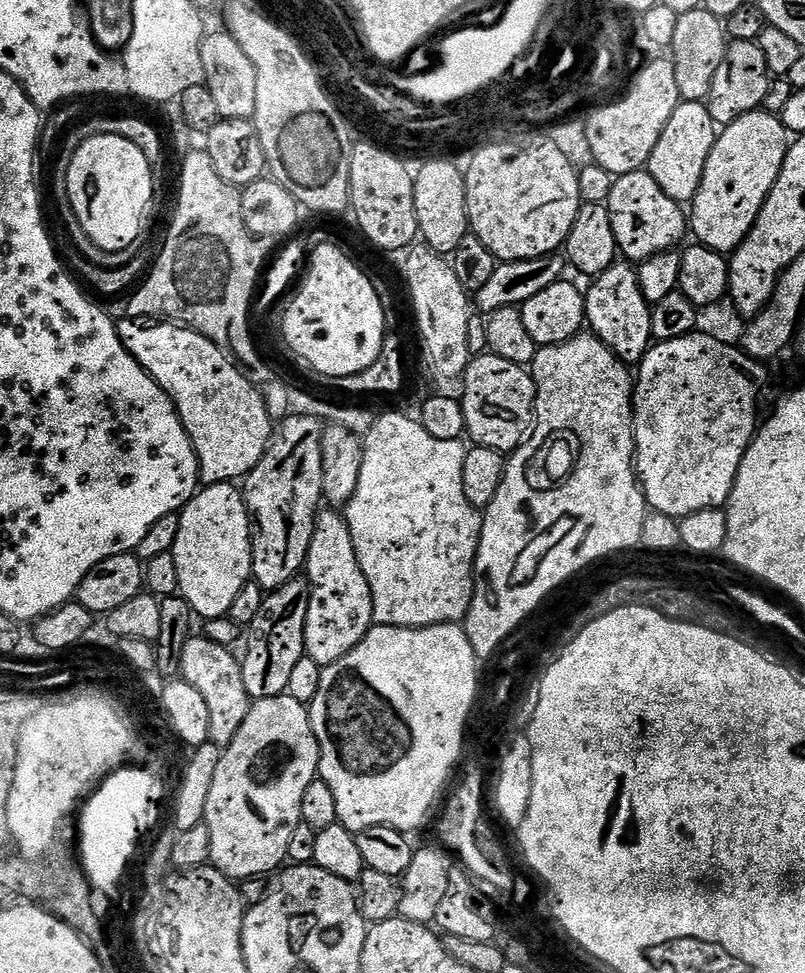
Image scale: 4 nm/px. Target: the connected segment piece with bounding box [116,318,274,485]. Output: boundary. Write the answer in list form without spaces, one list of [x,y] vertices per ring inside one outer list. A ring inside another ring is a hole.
[[[148,318],[127,319],[117,323],[118,338],[174,402],[176,413],[184,423],[186,434],[196,451],[201,481],[205,485],[243,481],[254,470],[254,466],[258,466],[258,462],[264,459],[274,439],[274,421],[267,412],[261,389],[247,380],[249,377],[237,367],[233,357],[221,345],[206,338],[201,332],[175,322],[153,322]]]

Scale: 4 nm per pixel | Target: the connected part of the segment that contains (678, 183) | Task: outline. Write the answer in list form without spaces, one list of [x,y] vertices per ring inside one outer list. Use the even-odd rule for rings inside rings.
[[[686,100],[680,103],[674,110],[666,130],[662,130],[662,138],[658,138],[658,146],[654,146],[654,154],[650,154],[646,170],[662,186],[662,190],[670,198],[674,198],[676,203],[684,206],[695,198],[700,189],[702,174],[706,170],[706,162],[710,158],[710,150],[714,150],[716,137],[718,135],[718,125],[715,118],[710,114],[707,103],[699,100]]]

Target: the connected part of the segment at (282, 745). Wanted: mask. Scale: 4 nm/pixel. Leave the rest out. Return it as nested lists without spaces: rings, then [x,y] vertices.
[[[287,694],[255,701],[249,707],[248,713],[246,714],[246,722],[242,722],[238,734],[234,734],[232,741],[221,751],[218,770],[214,770],[214,782],[210,782],[210,798],[206,798],[206,810],[204,811],[202,823],[209,828],[211,867],[217,868],[218,871],[226,874],[234,882],[243,882],[253,878],[264,878],[267,872],[273,871],[272,873],[275,873],[285,863],[292,835],[295,834],[296,828],[302,824],[302,800],[306,795],[307,787],[318,779],[319,770],[320,747],[318,746],[318,738],[312,729],[312,717],[306,705]]]

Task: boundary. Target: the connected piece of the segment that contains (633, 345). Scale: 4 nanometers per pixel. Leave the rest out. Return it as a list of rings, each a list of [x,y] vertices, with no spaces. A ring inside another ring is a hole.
[[[628,262],[614,263],[589,284],[592,285],[586,288],[584,292],[584,318],[591,335],[597,336],[623,364],[629,366],[639,365],[648,349],[652,347],[654,337],[652,334],[653,305],[648,304],[642,294],[642,286],[638,282],[636,268]]]

